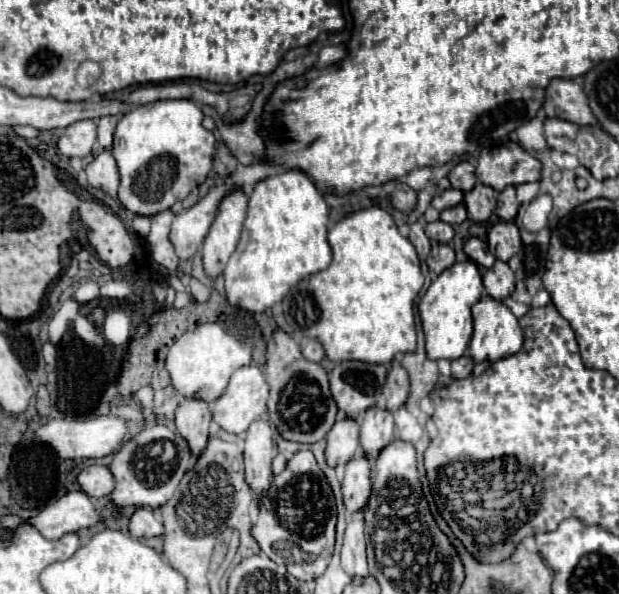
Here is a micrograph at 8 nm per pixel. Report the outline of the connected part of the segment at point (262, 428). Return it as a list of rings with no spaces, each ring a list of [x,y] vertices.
[[[256,420],[246,432],[246,482],[258,494],[258,500],[268,492],[274,474],[272,460],[276,456],[276,446],[272,440],[272,428],[266,420]]]

